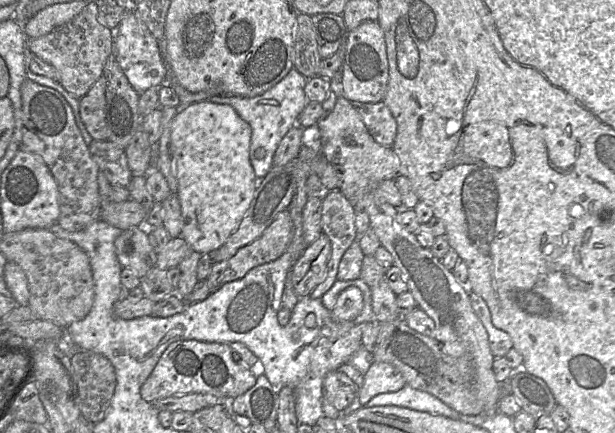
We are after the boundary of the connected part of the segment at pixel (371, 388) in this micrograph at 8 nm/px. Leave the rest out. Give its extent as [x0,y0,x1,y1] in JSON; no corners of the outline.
[356,361,405,406]

